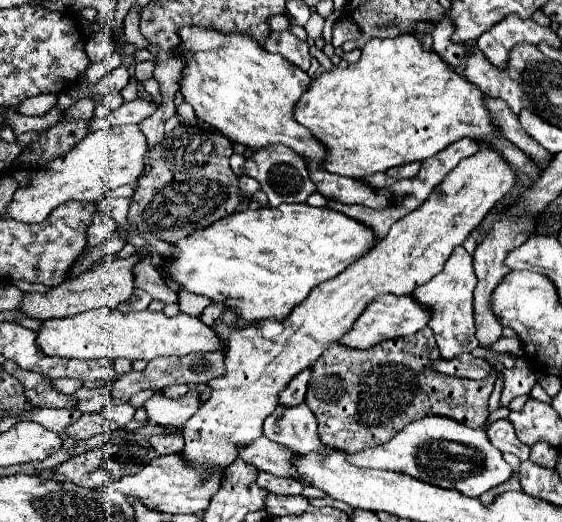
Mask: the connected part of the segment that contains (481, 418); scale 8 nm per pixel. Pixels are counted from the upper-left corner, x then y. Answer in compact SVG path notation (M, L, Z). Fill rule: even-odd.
M427 326L411 336L385 340L383 344L377 344L375 348L369 350L351 350L343 348L341 344L331 344L331 348L327 348L327 352L323 352L323 356L319 356L319 360L315 360L315 364L311 366L311 378L305 394L305 404L311 408L311 412L319 422L319 434L323 444L343 452L373 448L375 444L391 440L391 436L403 430L409 422L415 422L429 414L447 416L469 428L483 428L489 416L487 400L493 392L495 374L489 374L483 380L443 376L431 370L431 362L437 358L439 350L435 348L435 338L431 336Z

